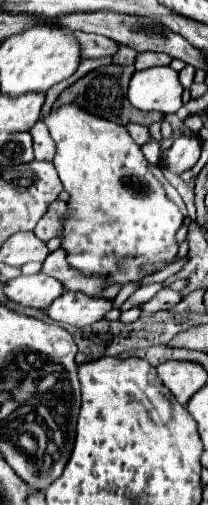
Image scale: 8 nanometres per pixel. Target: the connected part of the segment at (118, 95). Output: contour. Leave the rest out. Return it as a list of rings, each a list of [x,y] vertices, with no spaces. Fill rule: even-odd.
[[[117,64],[101,66],[101,68],[93,70],[93,72],[89,72],[87,76],[83,76],[81,80],[77,80],[73,86],[69,86],[57,98],[57,102],[53,106],[59,108],[63,104],[75,104],[75,106],[83,108],[89,114],[95,114],[99,118],[111,120],[111,122],[121,124],[121,126],[127,126],[131,122],[141,124],[141,126],[151,126],[155,122],[159,122],[163,118],[163,114],[159,114],[159,112],[141,112],[141,110],[137,110],[137,108],[133,108],[129,104],[129,100],[127,100],[127,86],[129,86],[129,80],[131,80],[133,72],[135,72],[133,66],[117,66]]]

